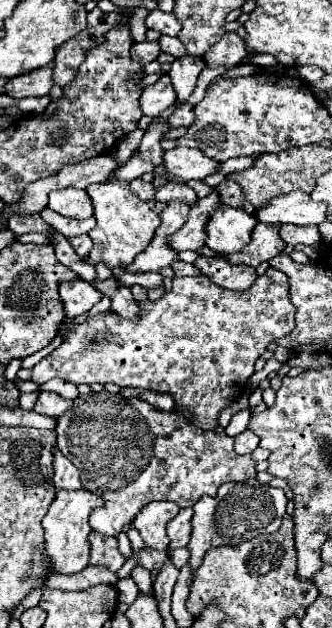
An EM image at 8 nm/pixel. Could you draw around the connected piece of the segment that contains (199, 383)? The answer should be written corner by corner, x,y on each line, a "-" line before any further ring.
267,269
265,275
247,291
229,291
211,283
205,275
197,277
175,277
171,291
157,301
139,301
141,321
125,321
113,311
105,311
87,317
83,323
73,325
65,335
63,343
41,359
31,373
33,383
47,383
53,377
79,383
115,383
119,387
151,389
169,393
175,399
175,409
189,409
195,417
195,425
201,429
215,429
217,415
221,409
231,405
241,393
249,377
255,373
253,365
257,357
279,337
285,337
295,327
295,305
289,299
287,275
277,269

